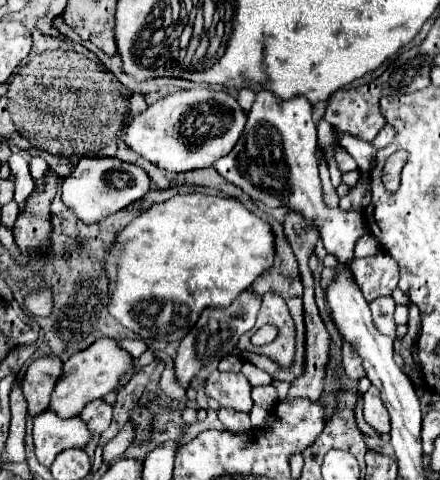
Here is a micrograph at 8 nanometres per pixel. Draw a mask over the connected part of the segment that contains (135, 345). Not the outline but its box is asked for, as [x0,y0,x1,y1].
[118,339,148,359]

